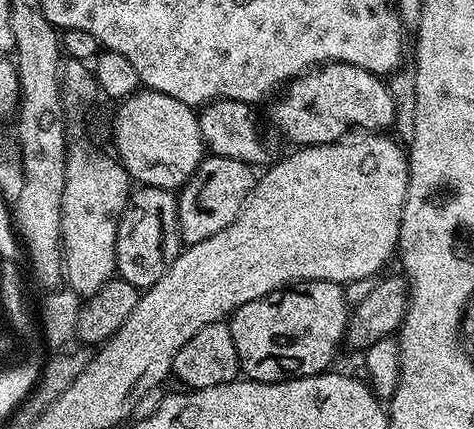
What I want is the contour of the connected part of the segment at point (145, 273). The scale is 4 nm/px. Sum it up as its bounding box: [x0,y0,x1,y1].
[116,185,183,289]

